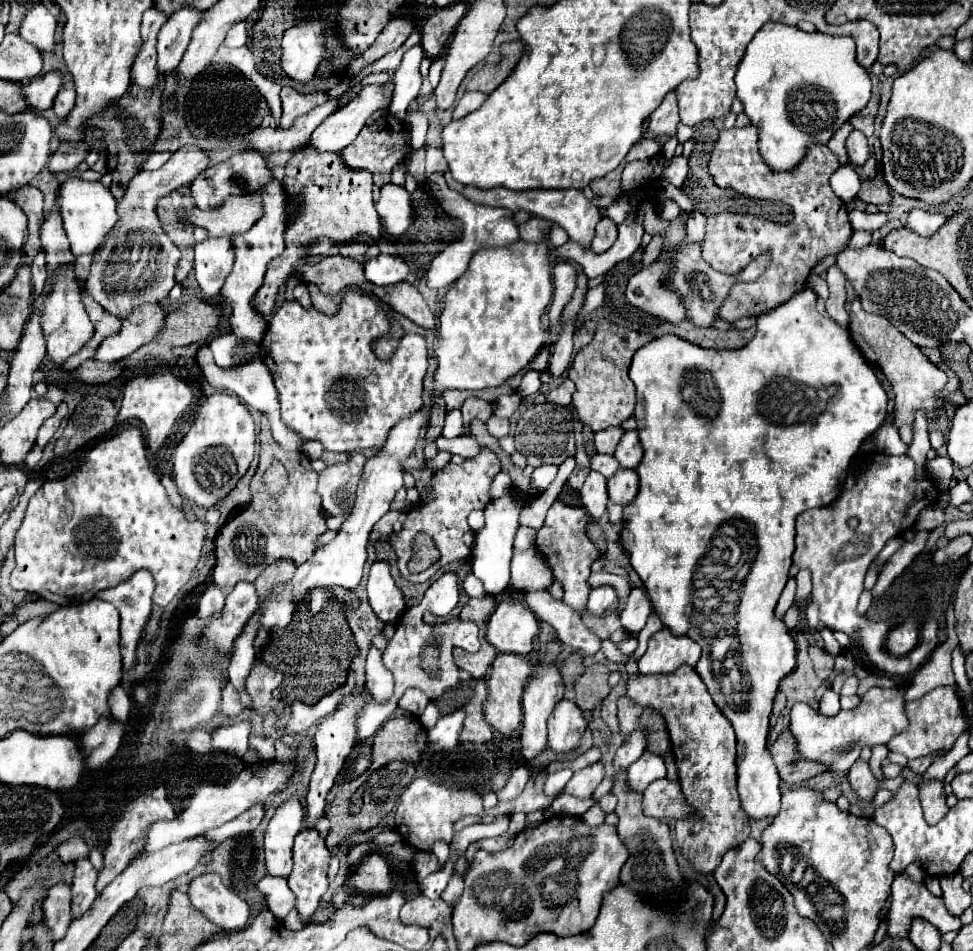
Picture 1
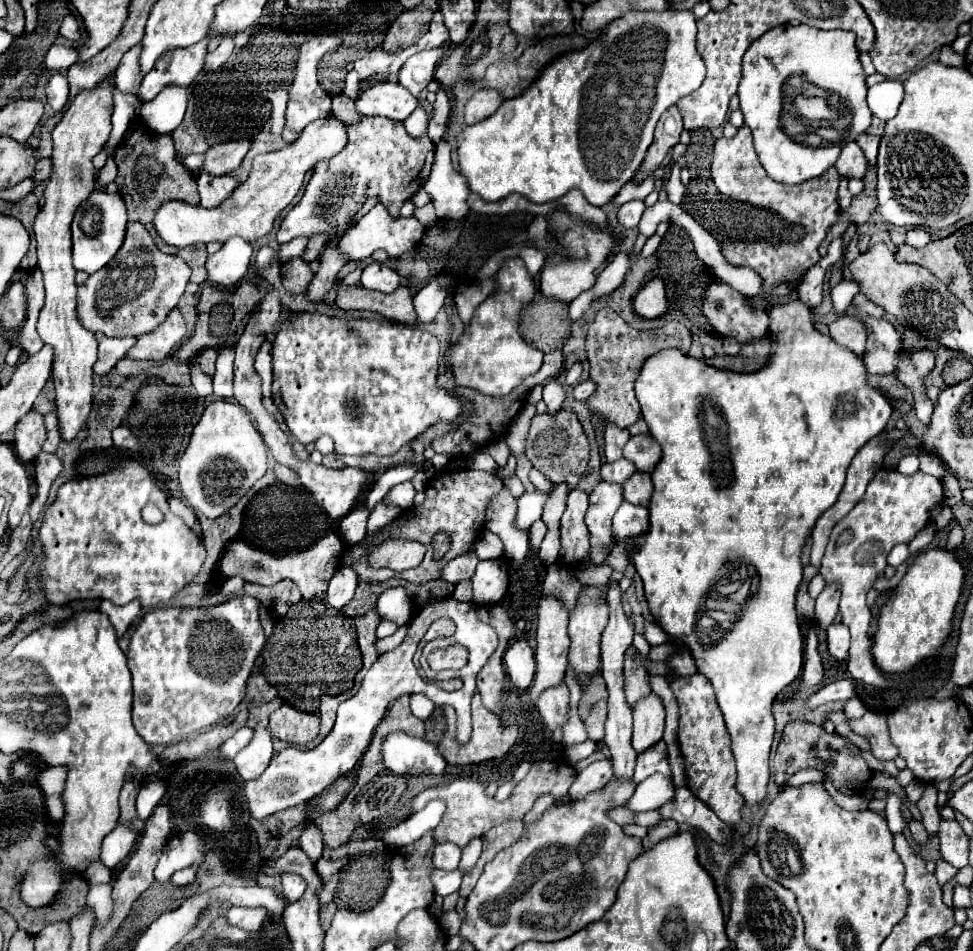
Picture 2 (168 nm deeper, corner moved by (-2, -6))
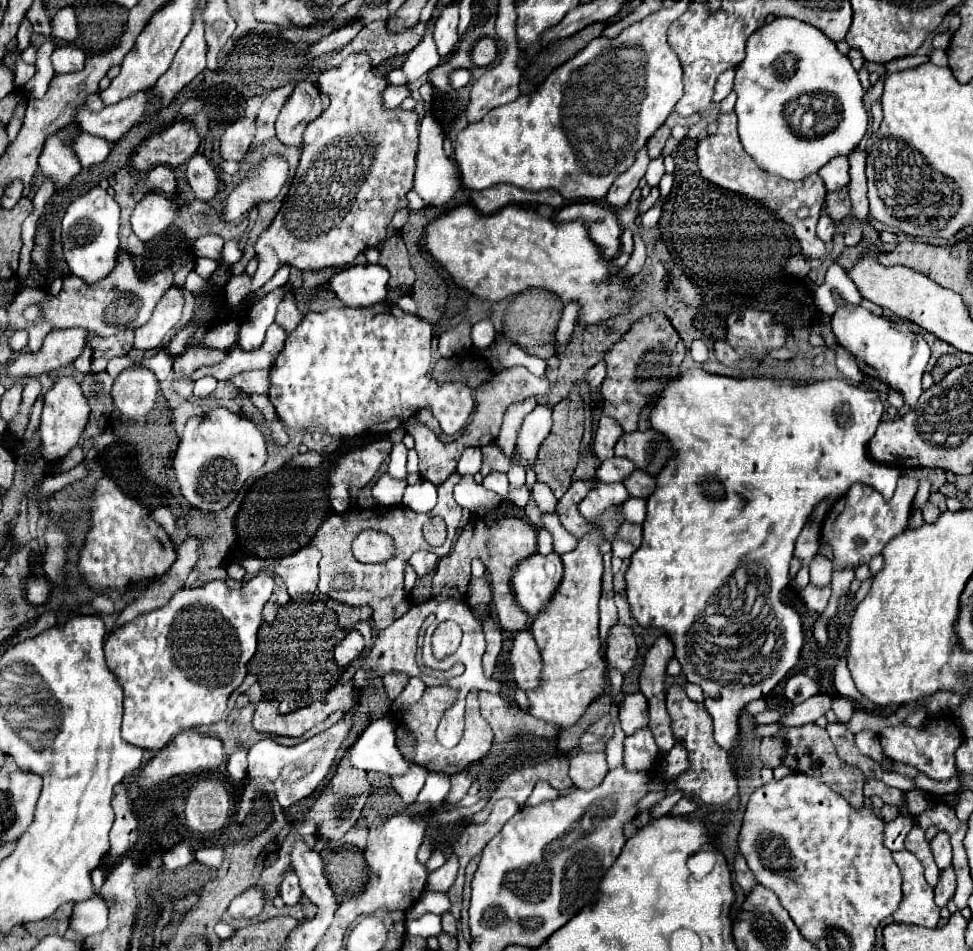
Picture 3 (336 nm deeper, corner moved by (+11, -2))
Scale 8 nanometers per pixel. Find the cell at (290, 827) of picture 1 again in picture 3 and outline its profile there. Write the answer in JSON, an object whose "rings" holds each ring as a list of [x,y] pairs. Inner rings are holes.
{"rings":[[[285,875],[283,883],[281,883],[281,891],[279,891],[281,899],[285,901],[285,905],[297,905],[301,899],[301,889],[299,889],[299,881],[295,875]]]}

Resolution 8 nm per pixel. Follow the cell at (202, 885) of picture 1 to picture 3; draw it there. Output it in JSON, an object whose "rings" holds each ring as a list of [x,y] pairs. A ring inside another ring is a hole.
{"rings":[[[249,887],[245,893],[235,897],[229,905],[229,915],[235,919],[253,919],[265,907],[265,891],[263,887]]]}

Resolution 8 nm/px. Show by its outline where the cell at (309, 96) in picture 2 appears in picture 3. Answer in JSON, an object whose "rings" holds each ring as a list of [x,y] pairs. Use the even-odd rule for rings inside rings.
{"rings":[[[301,81],[277,117],[277,123],[275,123],[277,139],[283,145],[299,147],[305,127],[313,119],[317,119],[321,111],[323,107],[319,97],[319,87],[315,83]]]}

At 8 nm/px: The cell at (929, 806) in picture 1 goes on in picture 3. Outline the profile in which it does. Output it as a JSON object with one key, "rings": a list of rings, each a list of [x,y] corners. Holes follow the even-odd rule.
{"rings":[[[945,831],[937,833],[937,837],[931,841],[931,849],[933,849],[939,871],[947,869],[951,865],[951,843],[949,843],[949,835]]]}

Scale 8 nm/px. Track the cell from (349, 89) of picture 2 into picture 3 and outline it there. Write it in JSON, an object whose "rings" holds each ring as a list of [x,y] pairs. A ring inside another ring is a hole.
{"rings":[[[351,53],[339,67],[321,73],[321,77],[319,77],[319,91],[327,93],[329,99],[333,101],[333,105],[331,105],[331,109],[327,107],[321,113],[319,119],[315,119],[315,121],[311,121],[311,125],[307,125],[307,129],[303,133],[303,149],[301,149],[299,167],[297,167],[297,173],[293,177],[293,183],[289,187],[289,193],[287,193],[287,197],[283,201],[281,213],[277,213],[275,221],[271,223],[271,227],[261,235],[261,239],[255,245],[255,251],[257,251],[257,257],[259,257],[259,269],[257,269],[255,275],[257,275],[259,287],[263,283],[267,283],[275,275],[275,271],[281,269],[283,265],[295,267],[299,271],[313,271],[313,269],[323,269],[323,267],[331,267],[331,265],[351,265],[353,259],[357,257],[357,253],[361,253],[361,251],[365,251],[369,247],[379,247],[381,241],[385,241],[387,227],[389,227],[395,211],[407,207],[407,193],[413,187],[415,155],[417,155],[417,145],[419,145],[419,129],[417,129],[419,115],[415,111],[403,111],[401,107],[399,109],[383,109],[381,101],[383,101],[383,89],[387,89],[387,85],[389,85],[389,81],[385,77],[379,77],[379,75],[373,73],[373,63],[367,57],[367,53]]]}

